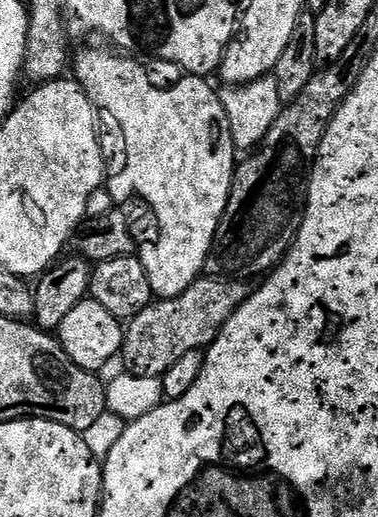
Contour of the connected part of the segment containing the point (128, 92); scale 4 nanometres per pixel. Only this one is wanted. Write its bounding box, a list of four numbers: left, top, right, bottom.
[73,50,237,300]

